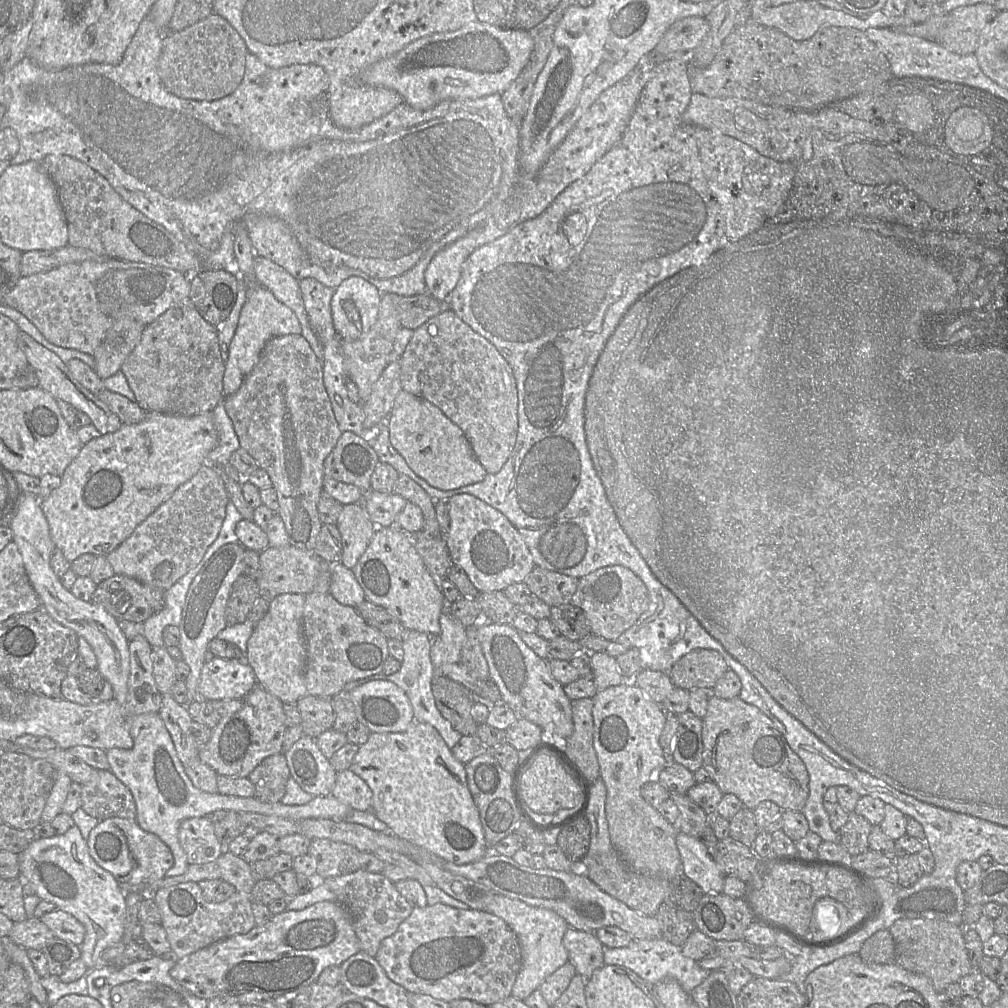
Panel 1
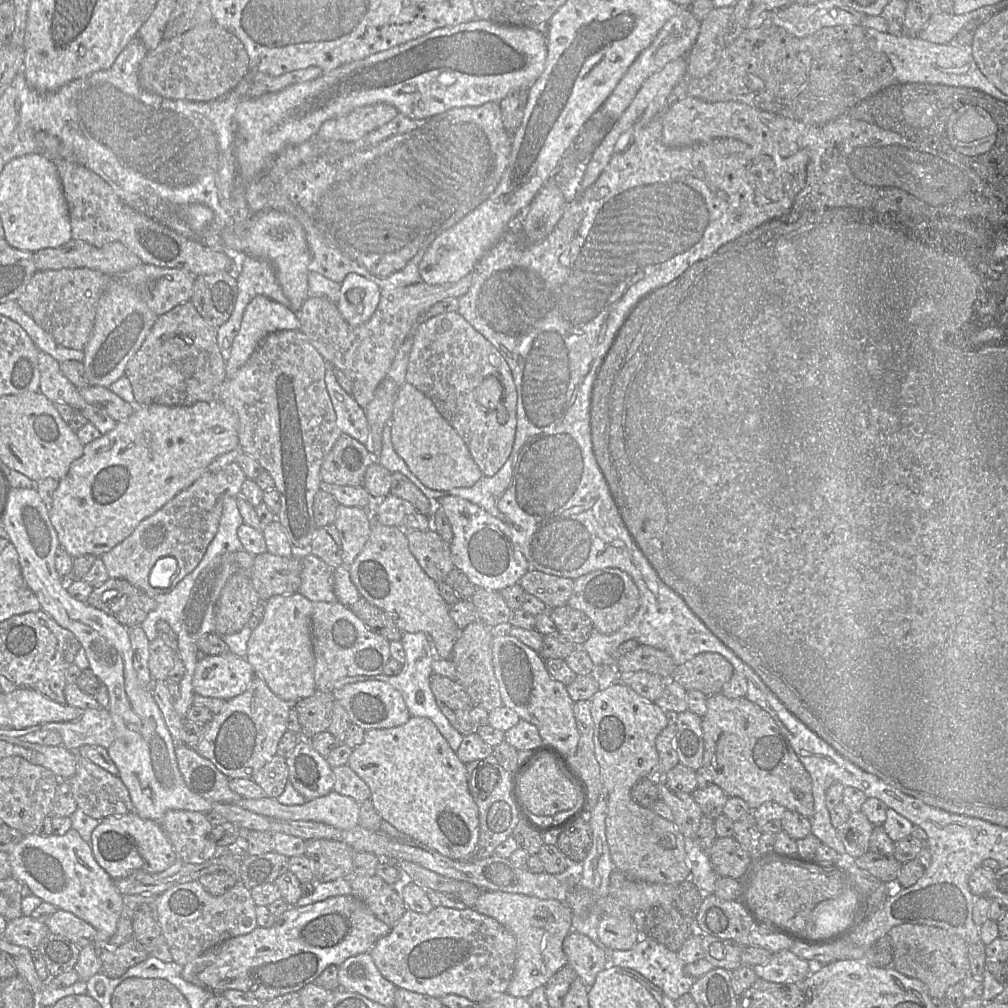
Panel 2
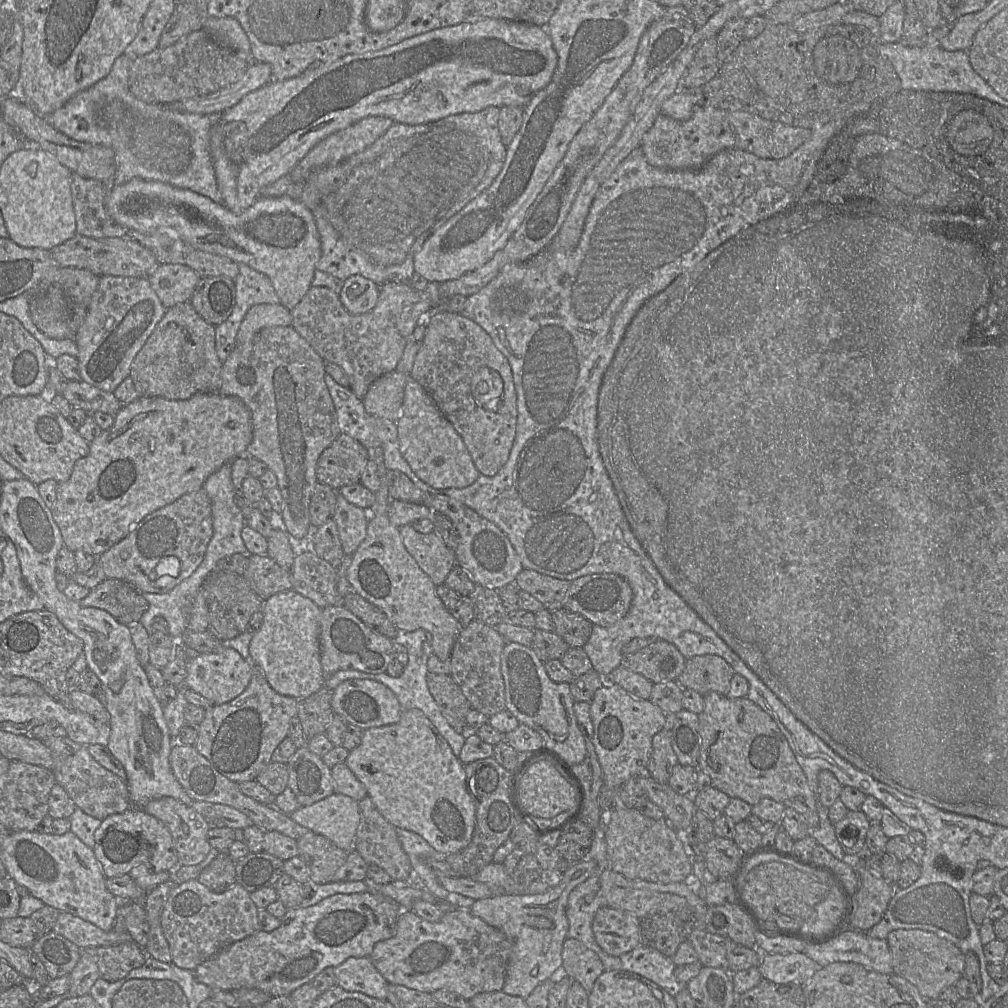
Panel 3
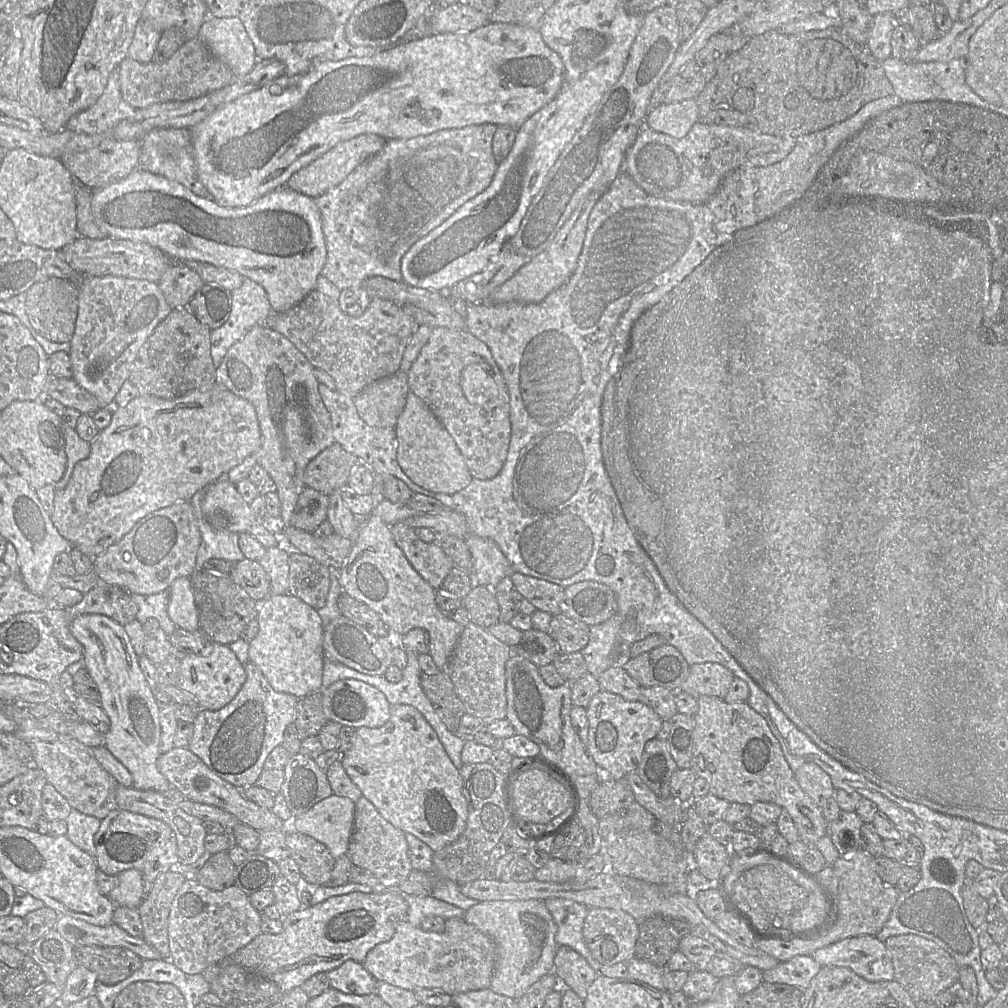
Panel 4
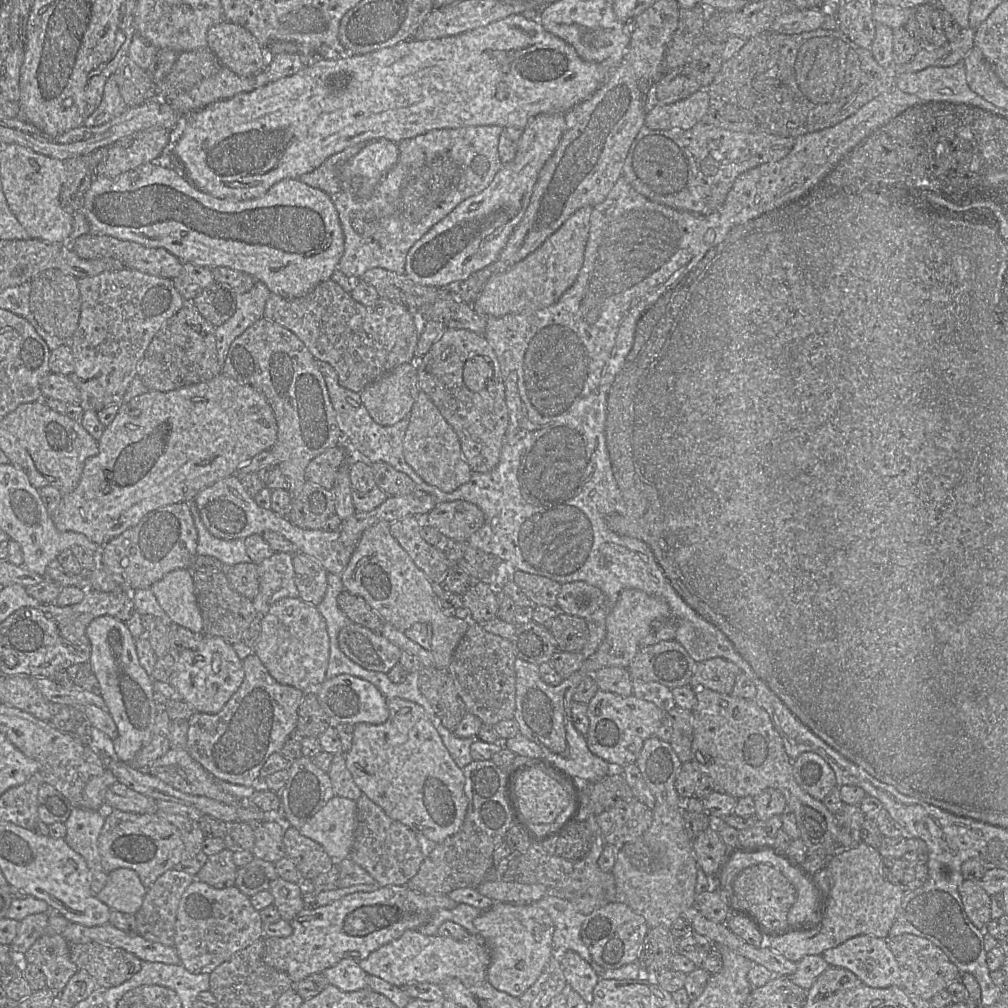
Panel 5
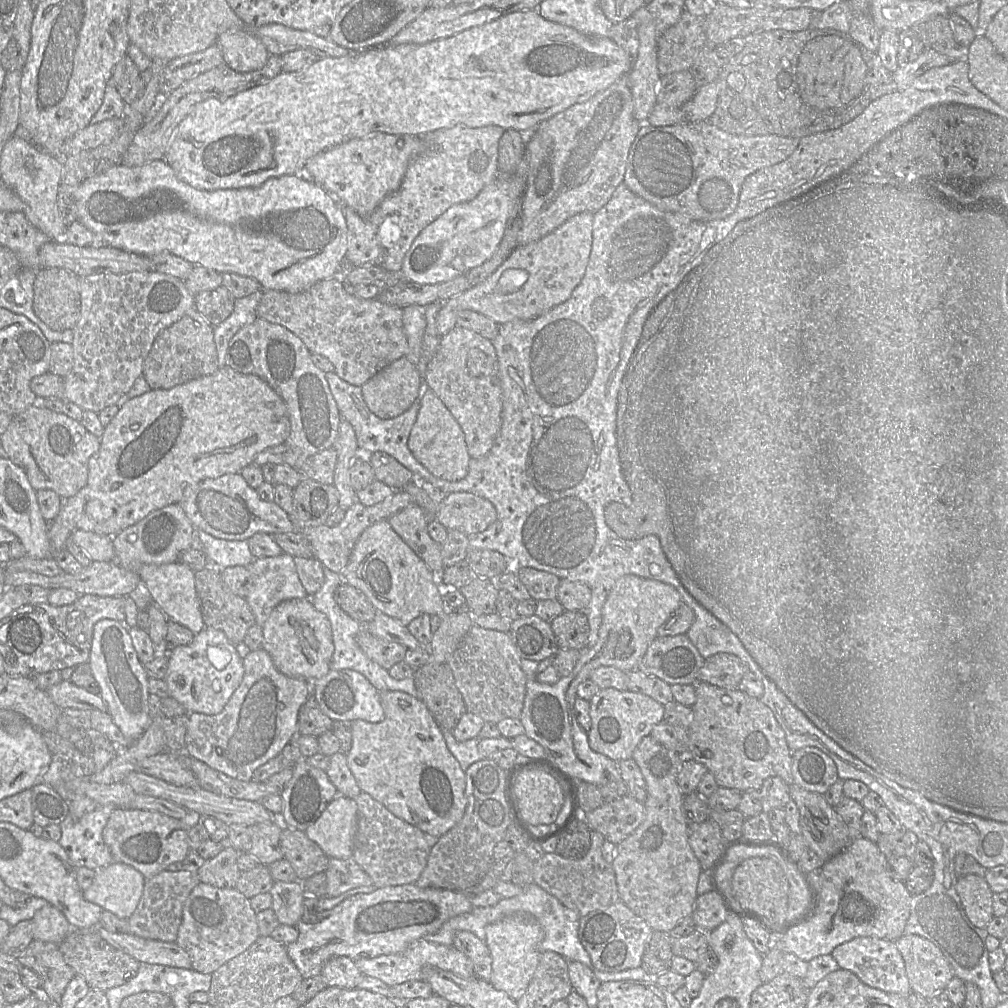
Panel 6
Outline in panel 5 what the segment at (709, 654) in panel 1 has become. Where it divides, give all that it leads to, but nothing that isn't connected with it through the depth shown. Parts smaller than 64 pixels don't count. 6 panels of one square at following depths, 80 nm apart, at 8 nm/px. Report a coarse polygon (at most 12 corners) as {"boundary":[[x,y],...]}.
{"boundary":[[716,657],[696,663],[689,686],[730,694],[742,673]]}

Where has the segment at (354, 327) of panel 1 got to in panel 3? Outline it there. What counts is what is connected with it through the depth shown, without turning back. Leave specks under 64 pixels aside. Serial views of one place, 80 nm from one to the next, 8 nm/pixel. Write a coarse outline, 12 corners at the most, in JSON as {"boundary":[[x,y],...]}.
{"boundary":[[361,275],[344,281],[339,298],[350,314],[376,305],[378,284]]}

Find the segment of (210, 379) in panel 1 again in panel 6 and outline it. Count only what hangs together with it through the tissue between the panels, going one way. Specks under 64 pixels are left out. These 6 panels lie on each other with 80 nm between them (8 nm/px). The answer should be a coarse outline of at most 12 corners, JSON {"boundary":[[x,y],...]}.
{"boundary":[[196,309],[155,338],[142,367],[150,389],[215,373],[214,327]]}

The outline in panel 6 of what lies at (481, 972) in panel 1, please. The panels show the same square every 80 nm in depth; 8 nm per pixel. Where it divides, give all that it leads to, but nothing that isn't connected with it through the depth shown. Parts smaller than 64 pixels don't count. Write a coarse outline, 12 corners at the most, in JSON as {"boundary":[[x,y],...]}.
{"boundary":[[424,939],[405,951],[354,960],[363,975],[392,987],[422,980],[426,966],[474,978],[453,945]]}

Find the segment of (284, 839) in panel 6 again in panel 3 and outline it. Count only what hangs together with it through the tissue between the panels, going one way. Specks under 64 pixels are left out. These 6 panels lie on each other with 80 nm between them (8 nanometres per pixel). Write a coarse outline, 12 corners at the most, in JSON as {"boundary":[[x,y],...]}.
{"boundary":[[308,832],[297,839],[313,885],[336,881],[348,852]]}

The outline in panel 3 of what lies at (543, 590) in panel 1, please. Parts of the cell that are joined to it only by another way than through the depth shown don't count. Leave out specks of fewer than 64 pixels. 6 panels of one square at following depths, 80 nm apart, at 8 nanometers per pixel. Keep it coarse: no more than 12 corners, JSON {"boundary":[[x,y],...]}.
{"boundary":[[523,569],[515,585],[545,609],[564,608],[572,581]]}

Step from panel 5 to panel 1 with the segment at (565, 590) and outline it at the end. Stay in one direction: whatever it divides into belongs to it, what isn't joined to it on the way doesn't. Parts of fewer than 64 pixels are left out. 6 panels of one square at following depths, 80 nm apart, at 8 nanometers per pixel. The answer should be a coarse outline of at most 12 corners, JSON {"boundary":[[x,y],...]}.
{"boundary":[[630,569],[580,578],[570,603],[591,634],[616,641],[647,611]]}

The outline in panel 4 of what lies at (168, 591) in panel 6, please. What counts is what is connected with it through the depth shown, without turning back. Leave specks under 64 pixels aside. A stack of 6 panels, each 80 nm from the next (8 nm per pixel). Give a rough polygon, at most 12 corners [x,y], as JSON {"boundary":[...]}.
{"boundary":[[189,577],[169,587],[168,613],[179,628],[200,629]]}

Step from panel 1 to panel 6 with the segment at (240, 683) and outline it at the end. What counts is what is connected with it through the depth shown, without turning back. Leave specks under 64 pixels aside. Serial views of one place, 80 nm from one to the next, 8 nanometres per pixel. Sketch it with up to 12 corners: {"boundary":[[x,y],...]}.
{"boundary":[[225,634],[168,653],[164,681],[188,713],[220,713],[244,677]]}

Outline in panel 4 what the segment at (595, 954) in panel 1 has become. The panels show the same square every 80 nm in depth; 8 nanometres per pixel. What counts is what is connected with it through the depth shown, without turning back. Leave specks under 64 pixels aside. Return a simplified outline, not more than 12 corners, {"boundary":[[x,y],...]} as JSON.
{"boundary":[[558,947],[554,973],[583,1000],[598,975],[580,953]]}

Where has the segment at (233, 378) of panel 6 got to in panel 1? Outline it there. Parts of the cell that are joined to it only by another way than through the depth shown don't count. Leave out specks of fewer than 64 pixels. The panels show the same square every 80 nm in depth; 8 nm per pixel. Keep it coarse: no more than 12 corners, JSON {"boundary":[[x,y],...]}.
{"boundary":[[211,413],[83,444],[40,500],[72,563],[107,556],[207,463]]}

